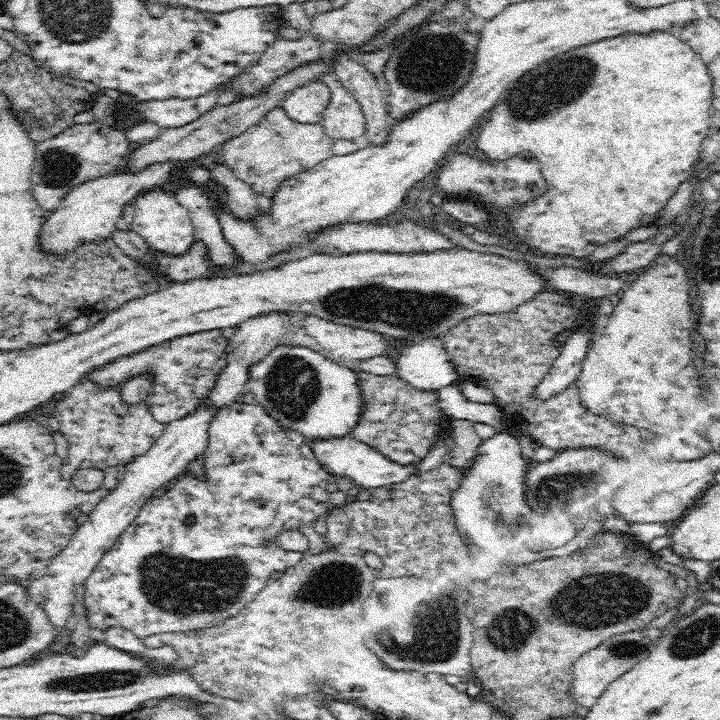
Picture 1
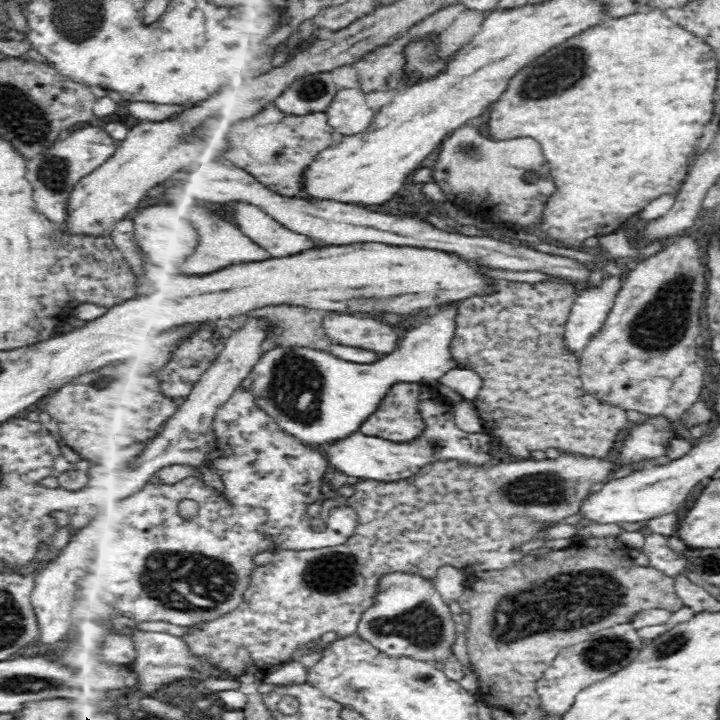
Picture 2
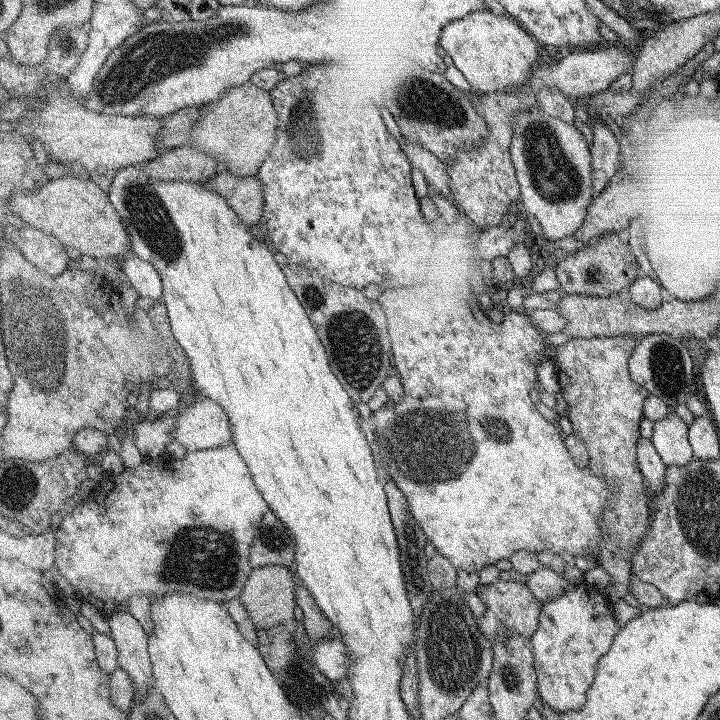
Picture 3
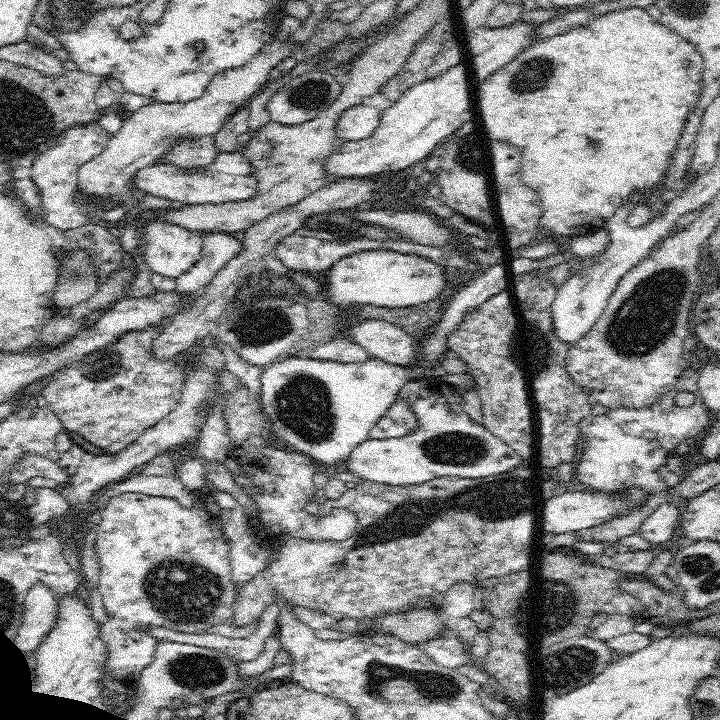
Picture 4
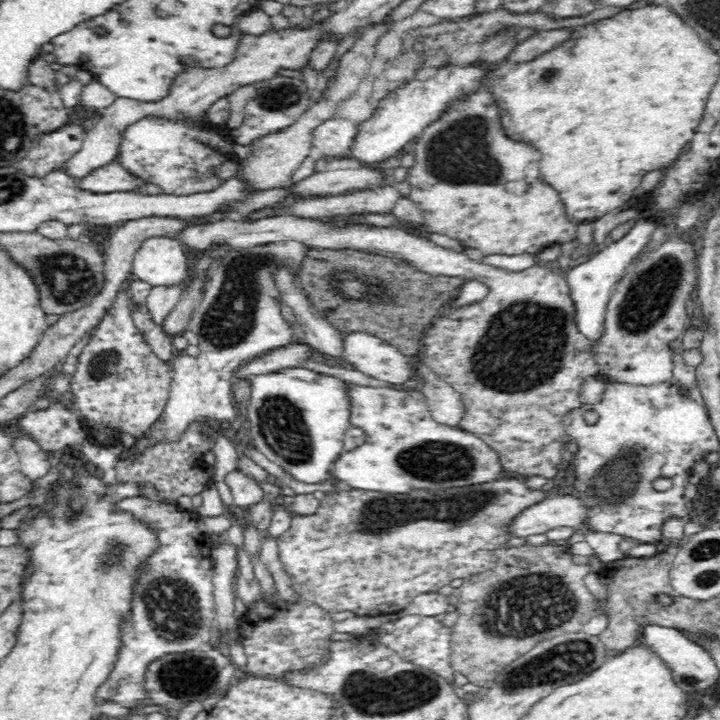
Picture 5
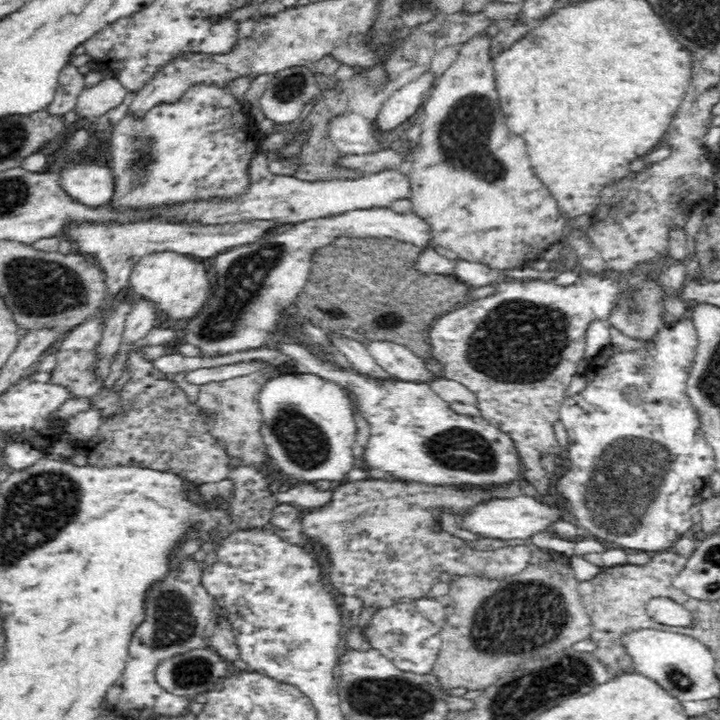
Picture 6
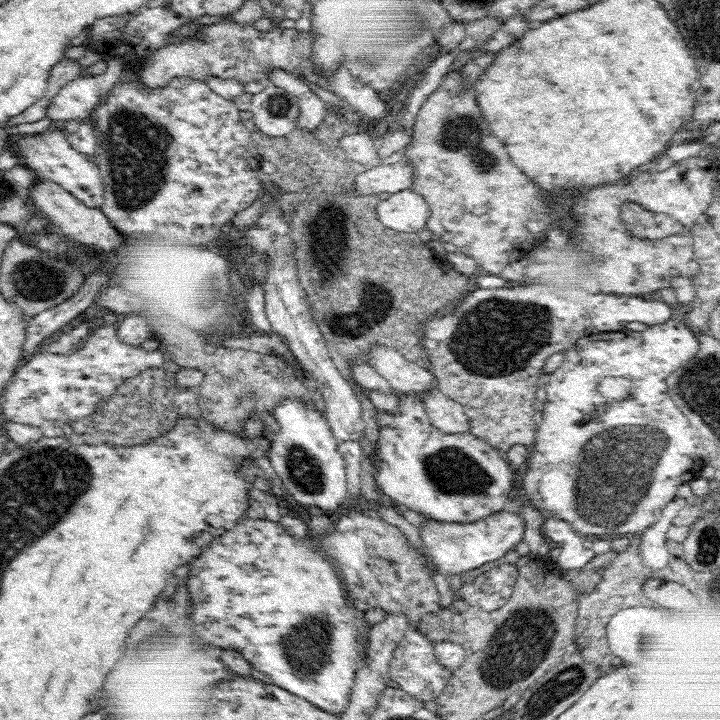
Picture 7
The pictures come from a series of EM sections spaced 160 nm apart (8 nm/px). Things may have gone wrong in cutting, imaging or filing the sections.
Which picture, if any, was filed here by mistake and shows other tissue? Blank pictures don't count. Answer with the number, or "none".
3

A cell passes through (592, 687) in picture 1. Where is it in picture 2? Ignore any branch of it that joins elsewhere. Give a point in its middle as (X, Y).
(576, 667)

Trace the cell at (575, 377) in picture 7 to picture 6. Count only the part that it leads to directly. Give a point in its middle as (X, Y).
(632, 469)

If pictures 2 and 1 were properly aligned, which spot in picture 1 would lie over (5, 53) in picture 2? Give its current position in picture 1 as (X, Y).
(2, 51)

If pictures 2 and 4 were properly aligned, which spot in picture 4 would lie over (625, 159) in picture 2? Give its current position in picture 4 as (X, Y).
(611, 165)

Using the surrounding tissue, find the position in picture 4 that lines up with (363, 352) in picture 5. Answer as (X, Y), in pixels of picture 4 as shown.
(385, 342)

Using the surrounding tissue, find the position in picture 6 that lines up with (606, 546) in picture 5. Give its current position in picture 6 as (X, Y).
(616, 554)

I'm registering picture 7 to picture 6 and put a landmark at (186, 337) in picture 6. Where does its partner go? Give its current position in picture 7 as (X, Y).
(200, 332)

